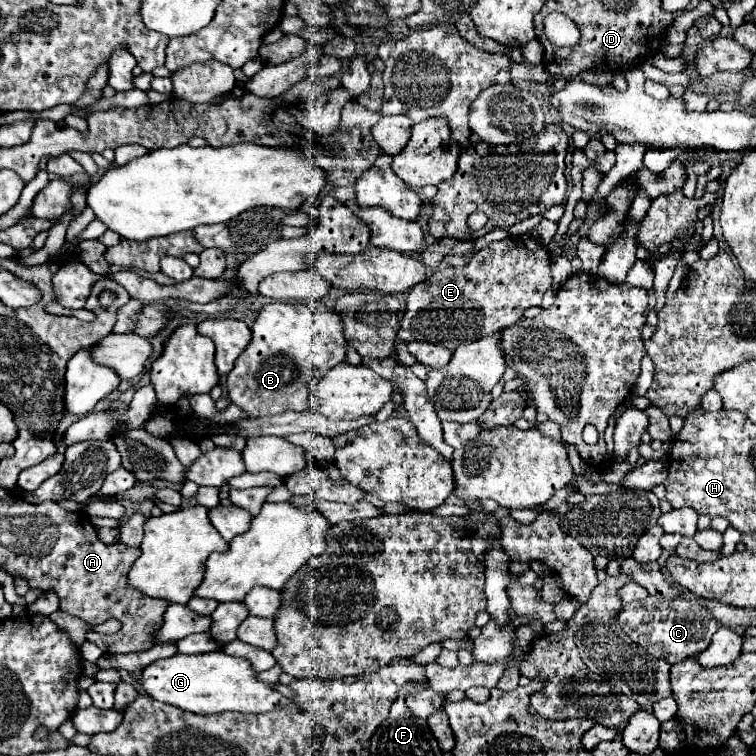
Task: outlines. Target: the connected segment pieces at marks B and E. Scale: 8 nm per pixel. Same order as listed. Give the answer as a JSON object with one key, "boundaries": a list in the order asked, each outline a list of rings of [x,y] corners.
{"boundaries":[[[[271,303],[265,305],[251,327],[253,339],[235,361],[233,371],[227,375],[227,395],[231,403],[239,405],[249,417],[267,417],[285,411],[313,409],[315,401],[309,395],[309,387],[317,383],[317,377],[325,375],[337,363],[345,359],[345,337],[341,317],[333,311],[321,311],[305,303]]],[[[527,235],[507,237],[475,251],[467,265],[439,269],[425,283],[413,287],[399,321],[399,339],[403,343],[437,343],[455,351],[461,343],[477,341],[515,325],[521,319],[517,315],[535,307],[549,287],[551,259],[547,247]]]]}

